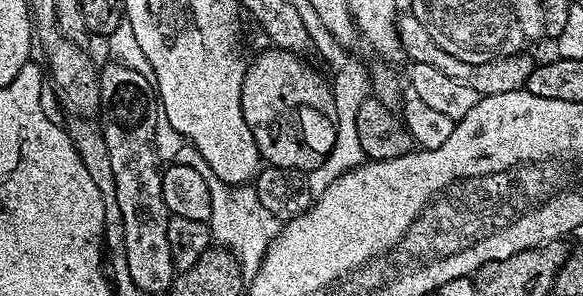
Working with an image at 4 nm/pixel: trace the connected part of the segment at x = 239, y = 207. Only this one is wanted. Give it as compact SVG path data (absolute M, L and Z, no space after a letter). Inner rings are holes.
M185 142L179 146L181 147L176 150L173 162L177 165L191 166L192 169L203 174L208 182L208 189L211 190L211 218L207 223L212 241L218 247L231 251L241 268L242 275L252 278L258 272L271 242L280 232L281 221L277 216L271 214L271 210L264 206L263 202L259 201L256 187L249 184L229 185L223 182L213 175L210 166L204 162L203 156L199 154L199 150L195 150L192 144ZM245 232L253 236L253 264L249 264L249 256L245 256L245 252L237 248L237 240L245 240Z

